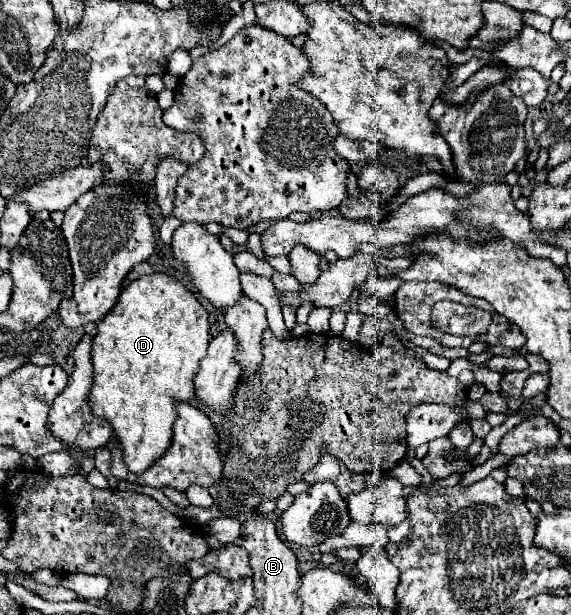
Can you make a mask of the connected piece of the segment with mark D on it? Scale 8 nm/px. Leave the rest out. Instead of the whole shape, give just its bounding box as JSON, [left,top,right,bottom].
[91,272,209,472]

